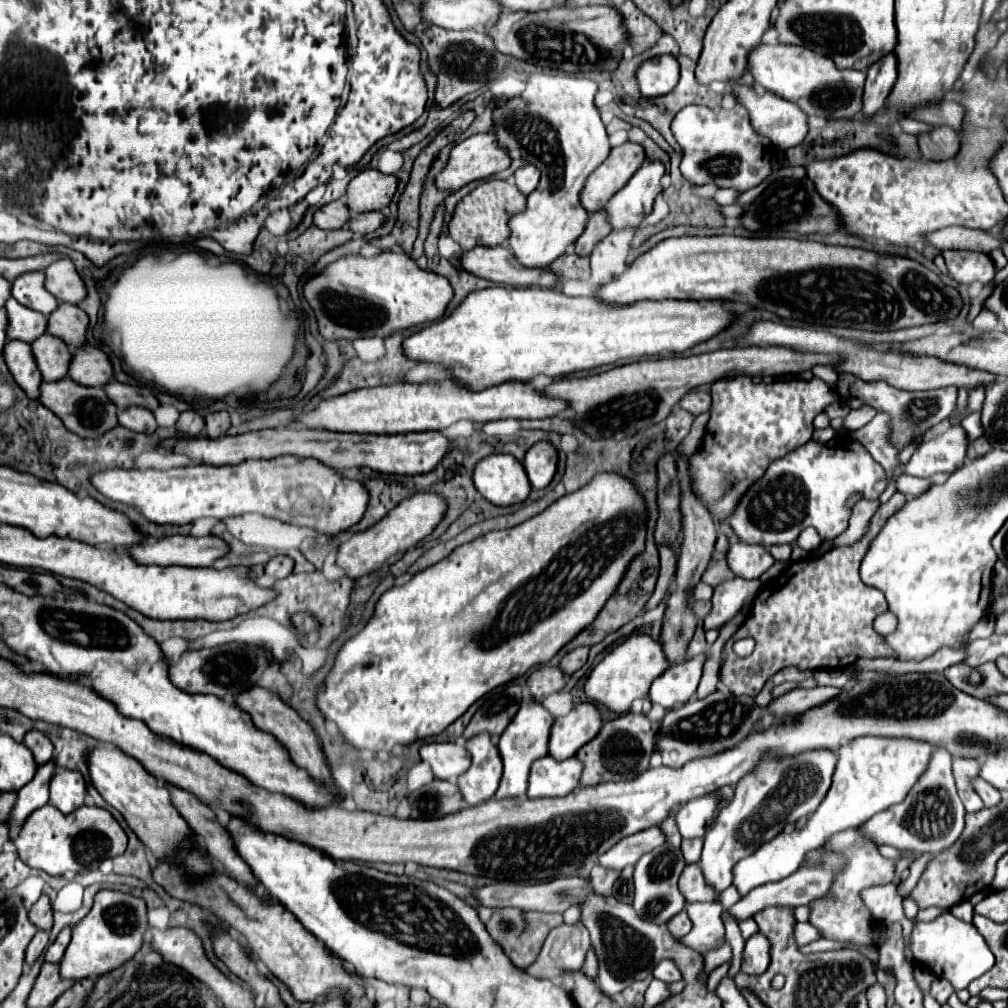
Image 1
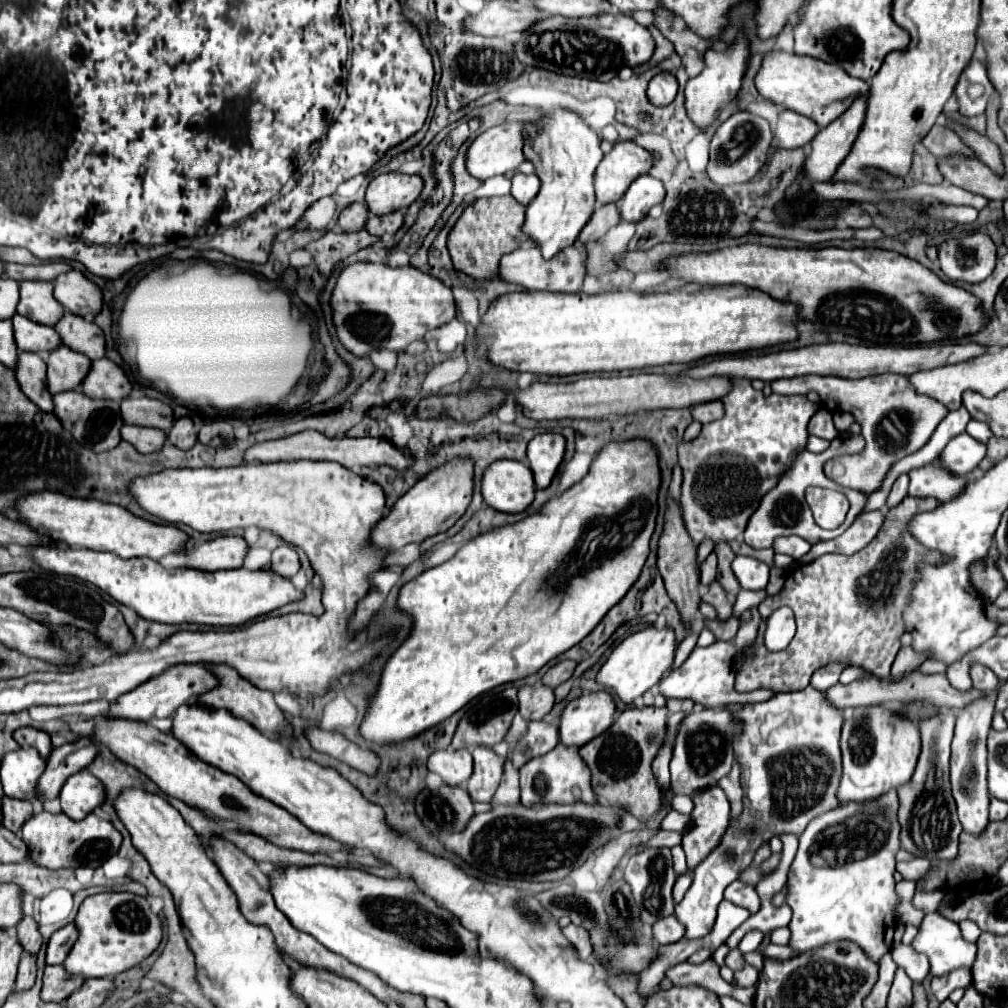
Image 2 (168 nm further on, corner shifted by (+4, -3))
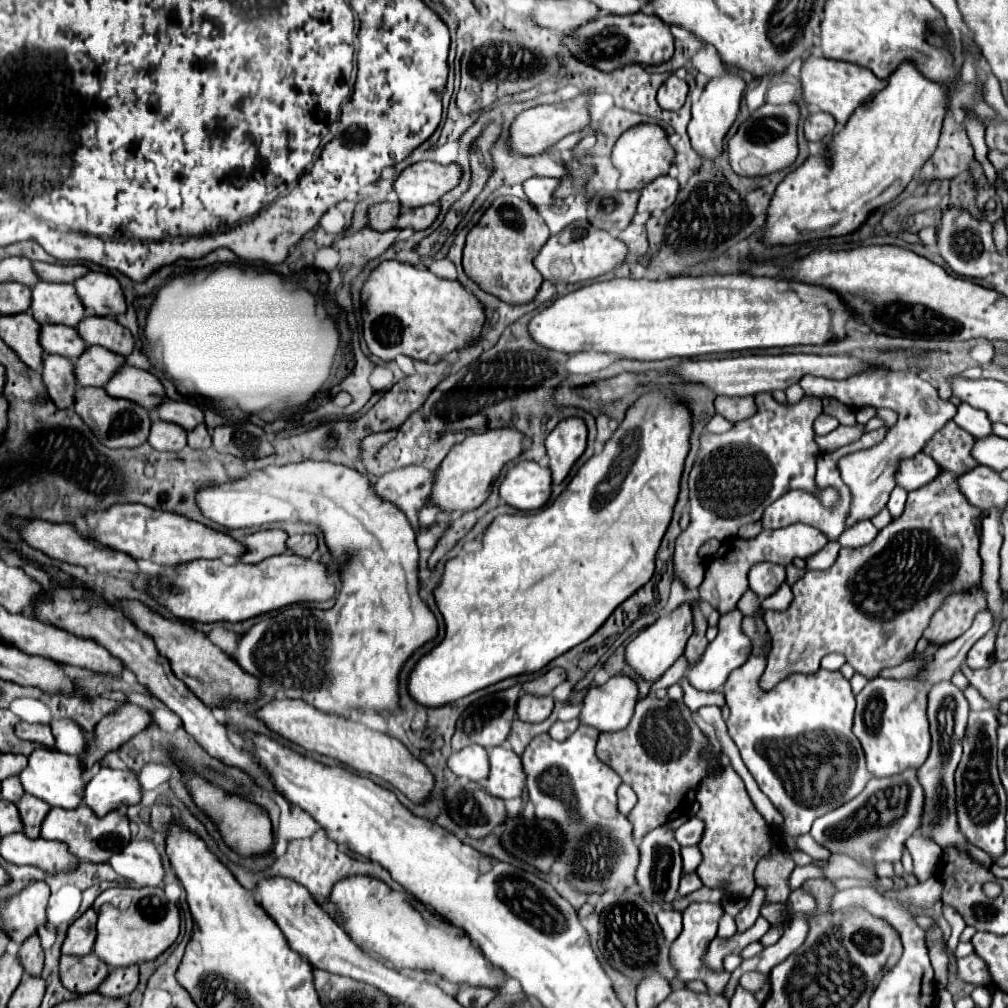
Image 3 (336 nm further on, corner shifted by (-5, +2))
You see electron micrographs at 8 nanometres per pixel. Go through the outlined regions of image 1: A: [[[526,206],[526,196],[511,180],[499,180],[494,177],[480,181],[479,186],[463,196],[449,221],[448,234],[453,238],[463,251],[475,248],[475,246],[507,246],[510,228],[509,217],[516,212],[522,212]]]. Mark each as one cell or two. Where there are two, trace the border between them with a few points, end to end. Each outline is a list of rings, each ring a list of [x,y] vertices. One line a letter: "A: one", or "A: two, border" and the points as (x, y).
A: one

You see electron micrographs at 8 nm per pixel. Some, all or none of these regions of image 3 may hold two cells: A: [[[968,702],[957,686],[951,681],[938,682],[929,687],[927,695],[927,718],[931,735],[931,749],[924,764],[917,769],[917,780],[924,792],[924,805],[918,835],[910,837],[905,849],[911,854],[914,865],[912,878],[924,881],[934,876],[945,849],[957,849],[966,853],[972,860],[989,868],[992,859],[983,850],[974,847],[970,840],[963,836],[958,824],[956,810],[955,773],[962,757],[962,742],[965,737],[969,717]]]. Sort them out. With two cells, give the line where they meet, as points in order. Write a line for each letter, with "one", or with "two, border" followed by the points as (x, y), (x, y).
A: two, border (917, 835), (929, 838), (942, 850)

